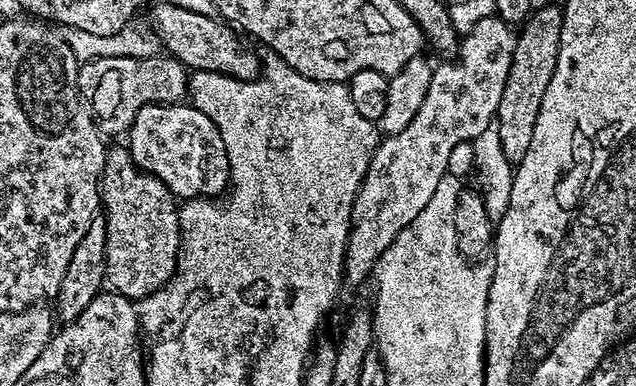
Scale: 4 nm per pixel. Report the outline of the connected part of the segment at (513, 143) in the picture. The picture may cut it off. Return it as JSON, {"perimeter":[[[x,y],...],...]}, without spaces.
{"perimeter":[[[531,20],[524,32],[517,36],[515,53],[513,54],[513,66],[509,78],[505,82],[505,94],[501,96],[497,127],[501,134],[501,150],[505,150],[505,158],[509,158],[512,165],[518,166],[525,158],[529,150],[529,144],[533,142],[533,128],[537,126],[537,114],[541,114],[541,98],[545,98],[545,90],[549,90],[549,78],[553,78],[553,70],[557,66],[557,54],[559,53],[559,24],[550,24],[547,20]]]}

